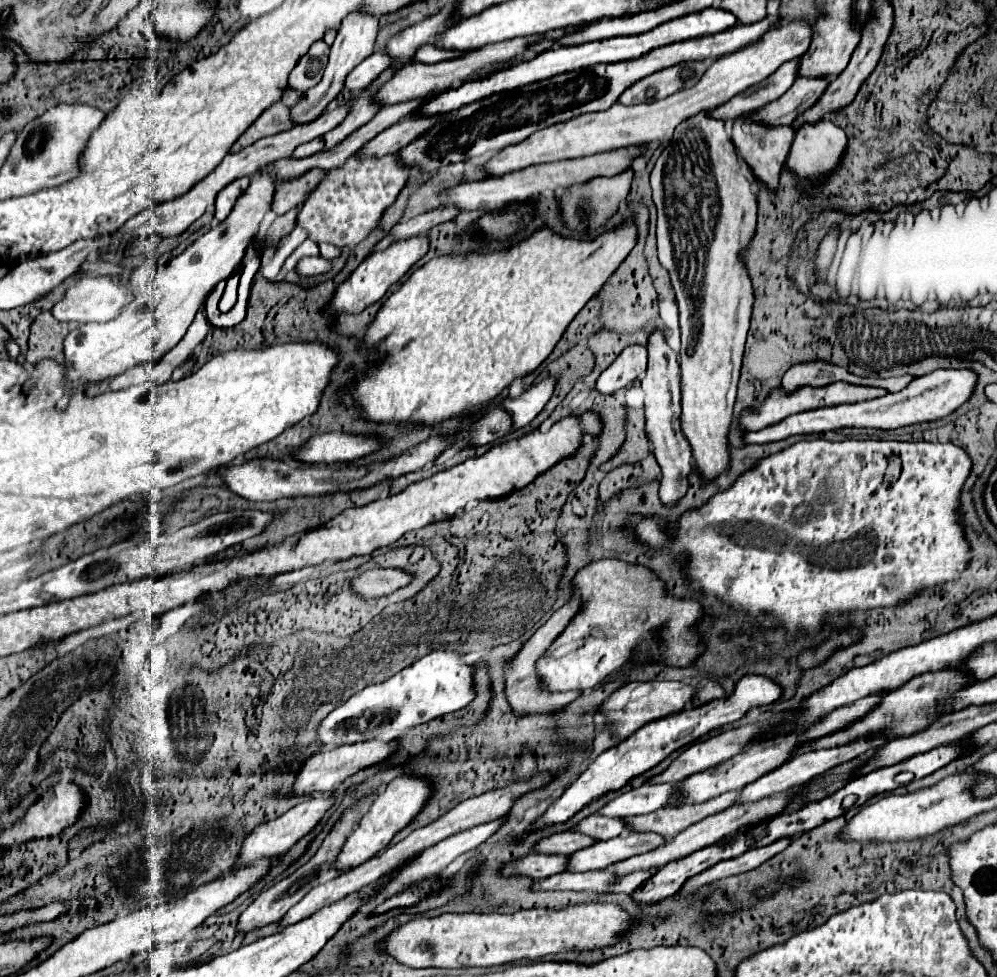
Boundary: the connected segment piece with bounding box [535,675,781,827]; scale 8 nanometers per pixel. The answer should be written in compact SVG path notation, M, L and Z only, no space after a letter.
M745 675L737 687L735 693L725 697L725 699L713 699L705 705L699 707L691 707L691 709L683 709L677 713L671 713L667 717L661 717L657 721L651 721L647 725L643 725L639 731L635 731L629 739L617 743L615 747L609 747L607 751L599 753L589 767L577 777L575 783L571 783L567 787L567 791L547 807L547 811L537 819L535 827L545 827L551 823L563 823L569 817L573 817L577 811L581 811L589 801L597 799L601 793L607 793L609 789L621 789L631 777L645 773L647 769L655 767L657 763L661 763L667 755L671 755L673 751L677 751L683 745L689 745L693 741L697 741L701 735L697 733L709 733L711 729L717 729L721 725L727 723L735 723L737 719L741 719L751 707L759 707L759 705L769 705L773 701L777 701L781 695L781 689L767 677L761 675Z

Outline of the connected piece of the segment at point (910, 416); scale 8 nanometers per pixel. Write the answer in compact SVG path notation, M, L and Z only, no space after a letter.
M937 369L929 375L913 379L903 391L889 393L885 397L865 401L865 403L851 403L851 405L837 405L837 407L821 407L813 411L803 411L785 417L783 421L769 425L759 431L745 431L745 443L771 443L781 441L791 435L811 435L811 433L825 433L831 429L841 427L875 427L875 429L897 429L913 423L923 421L937 421L951 415L963 403L967 403L975 391L977 373L973 369Z

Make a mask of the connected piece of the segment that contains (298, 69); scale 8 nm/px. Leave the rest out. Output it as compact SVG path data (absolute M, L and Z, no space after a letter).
M315 41L289 73L289 85L299 91L315 87L323 77L327 57L329 57L329 45L325 45L325 41Z

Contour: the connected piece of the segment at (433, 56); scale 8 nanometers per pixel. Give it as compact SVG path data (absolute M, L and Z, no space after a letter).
M427 43L421 49L417 49L417 57L413 57L413 61L417 59L421 63L439 63L439 61L445 61L445 59L453 59L457 55L463 55L463 53L441 53L441 49L433 49Z

